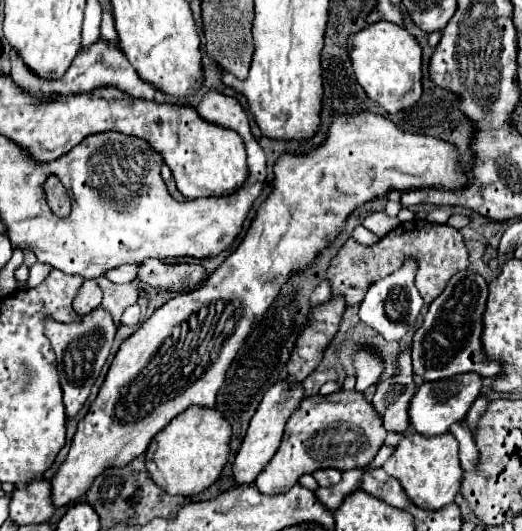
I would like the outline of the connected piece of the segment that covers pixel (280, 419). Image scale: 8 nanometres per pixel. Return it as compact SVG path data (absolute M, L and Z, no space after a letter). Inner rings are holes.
M281 379L281 381L277 381L275 385L271 385L271 389L267 389L267 393L265 393L265 397L261 399L261 403L259 403L255 415L251 417L247 435L245 435L241 447L239 447L237 457L235 457L235 463L233 463L233 477L235 477L235 483L239 483L239 485L253 483L255 477L263 471L263 467L271 461L271 457L273 457L275 451L279 449L281 437L283 437L283 431L285 431L285 423L287 423L289 415L299 407L299 403L303 401L303 397L305 397L303 383L289 381L289 379Z

